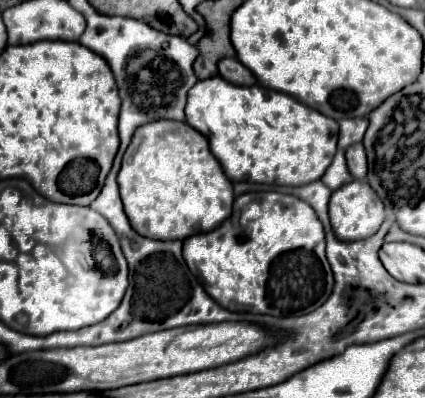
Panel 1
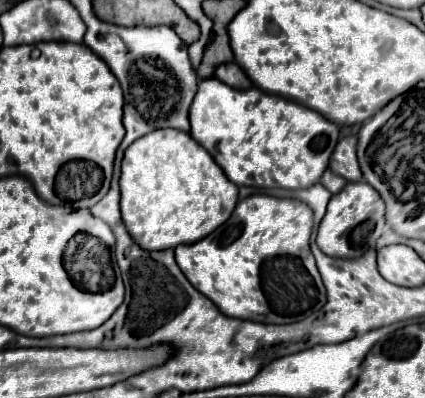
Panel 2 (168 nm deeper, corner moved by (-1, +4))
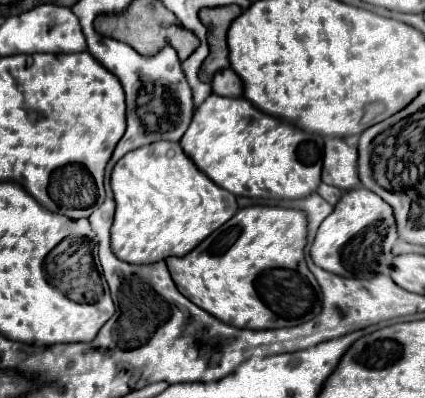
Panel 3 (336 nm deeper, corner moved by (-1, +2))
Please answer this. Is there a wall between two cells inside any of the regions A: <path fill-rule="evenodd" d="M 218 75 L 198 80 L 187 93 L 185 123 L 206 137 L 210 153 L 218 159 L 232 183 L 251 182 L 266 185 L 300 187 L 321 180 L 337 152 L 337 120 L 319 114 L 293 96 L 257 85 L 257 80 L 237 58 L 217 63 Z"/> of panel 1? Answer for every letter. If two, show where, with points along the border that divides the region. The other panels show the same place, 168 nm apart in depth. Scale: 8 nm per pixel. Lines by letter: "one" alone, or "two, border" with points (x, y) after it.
A: two, border (218, 75), (235, 85), (256, 85)

